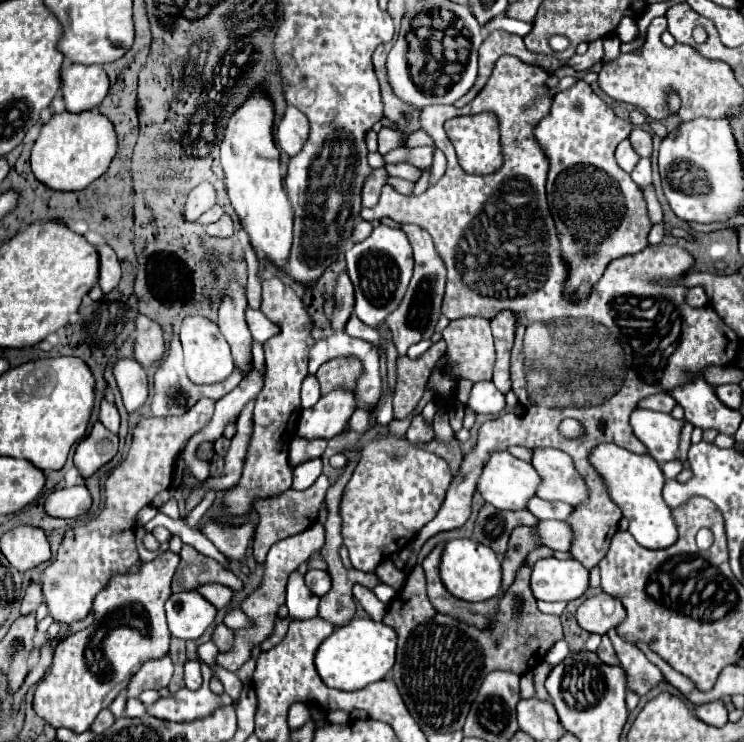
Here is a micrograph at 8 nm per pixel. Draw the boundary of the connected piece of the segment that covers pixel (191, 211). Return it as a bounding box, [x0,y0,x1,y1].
[184,182,216,220]

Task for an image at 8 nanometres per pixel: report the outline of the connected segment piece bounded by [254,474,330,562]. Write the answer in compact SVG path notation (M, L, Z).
M324 474L318 476L318 480L306 488L306 490L286 490L284 494L276 494L276 496L266 496L266 498L256 498L254 502L254 508L258 512L258 518L260 518L260 524L258 524L258 532L256 532L256 540L254 540L254 558L256 562L264 562L266 558L266 552L270 550L272 544L276 544L278 540L282 538L288 538L288 536L294 536L294 534L300 534L304 532L306 528L310 528L316 518L318 518L318 508L326 496L326 490L328 490L328 478Z

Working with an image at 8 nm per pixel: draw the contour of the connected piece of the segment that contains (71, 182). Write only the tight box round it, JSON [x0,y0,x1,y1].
[30,110,118,190]

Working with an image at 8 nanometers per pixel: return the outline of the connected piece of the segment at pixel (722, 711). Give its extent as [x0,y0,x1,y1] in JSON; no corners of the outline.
[694,700,728,726]

